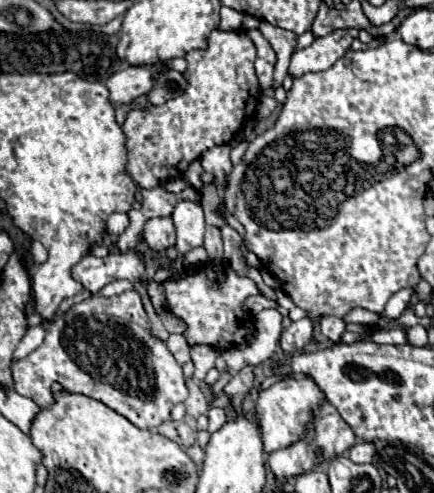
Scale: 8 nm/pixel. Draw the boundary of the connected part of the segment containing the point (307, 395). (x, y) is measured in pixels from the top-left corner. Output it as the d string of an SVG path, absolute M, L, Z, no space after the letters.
M285 379L269 389L261 391L257 395L257 405L255 405L255 417L261 427L263 435L263 445L267 453L279 451L281 447L287 447L295 443L301 435L305 425L311 421L311 413L323 403L323 393L321 389L311 381L311 379Z

